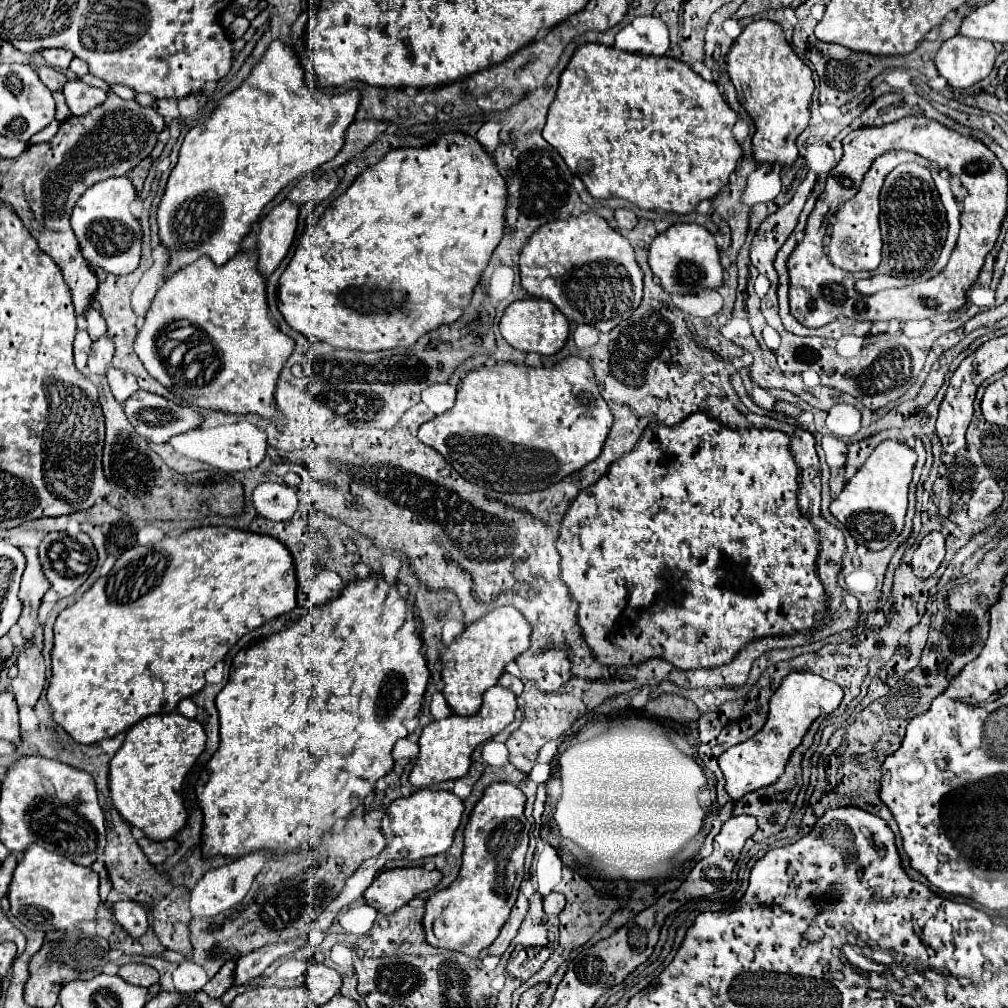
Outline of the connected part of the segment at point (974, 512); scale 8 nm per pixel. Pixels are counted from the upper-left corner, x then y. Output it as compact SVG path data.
M987 477L973 491L973 497L969 501L969 517L975 521L983 521L985 517L999 509L1001 501L1003 501L1001 487L997 485L995 479Z

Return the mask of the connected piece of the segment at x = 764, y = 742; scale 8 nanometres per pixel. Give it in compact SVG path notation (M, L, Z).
M807 671L789 673L769 701L769 715L763 729L755 737L735 747L729 747L719 757L719 767L727 779L725 791L729 793L729 797L737 801L745 793L773 785L783 773L785 763L789 755L793 753L793 749L801 745L803 735L811 727L811 723L819 715L829 715L831 711L835 711L841 699L843 699L843 689L837 683L827 681L821 675L813 675Z

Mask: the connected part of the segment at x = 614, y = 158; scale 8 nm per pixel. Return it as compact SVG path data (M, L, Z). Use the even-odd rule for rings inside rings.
M585 43L585 45L579 45L575 49L571 61L567 63L565 71L559 77L559 89L557 89L555 101L549 107L543 137L551 147L555 147L559 151L559 155L563 157L563 161L571 169L571 173L577 175L585 183L587 191L595 199L621 197L621 199L635 203L641 209L663 209L667 213L685 215L685 213L691 213L697 207L699 201L715 197L721 191L721 187L727 185L729 175L735 171L737 161L741 157L741 149L739 149L739 145L737 145L737 141L731 133L731 127L735 125L735 121L737 121L737 113L727 105L727 101L719 93L717 85L713 81L705 81L687 63L673 59L673 57L667 57L667 55L665 57L645 57L645 55L625 53L617 47L607 47L607 45L599 45L599 43Z

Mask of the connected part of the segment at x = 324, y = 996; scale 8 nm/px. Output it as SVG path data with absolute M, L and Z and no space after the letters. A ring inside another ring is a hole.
M309 963L307 967L307 989L311 993L311 1001L317 1005L327 1003L329 999L333 999L335 995L339 995L339 987L341 987L341 975L321 963Z

